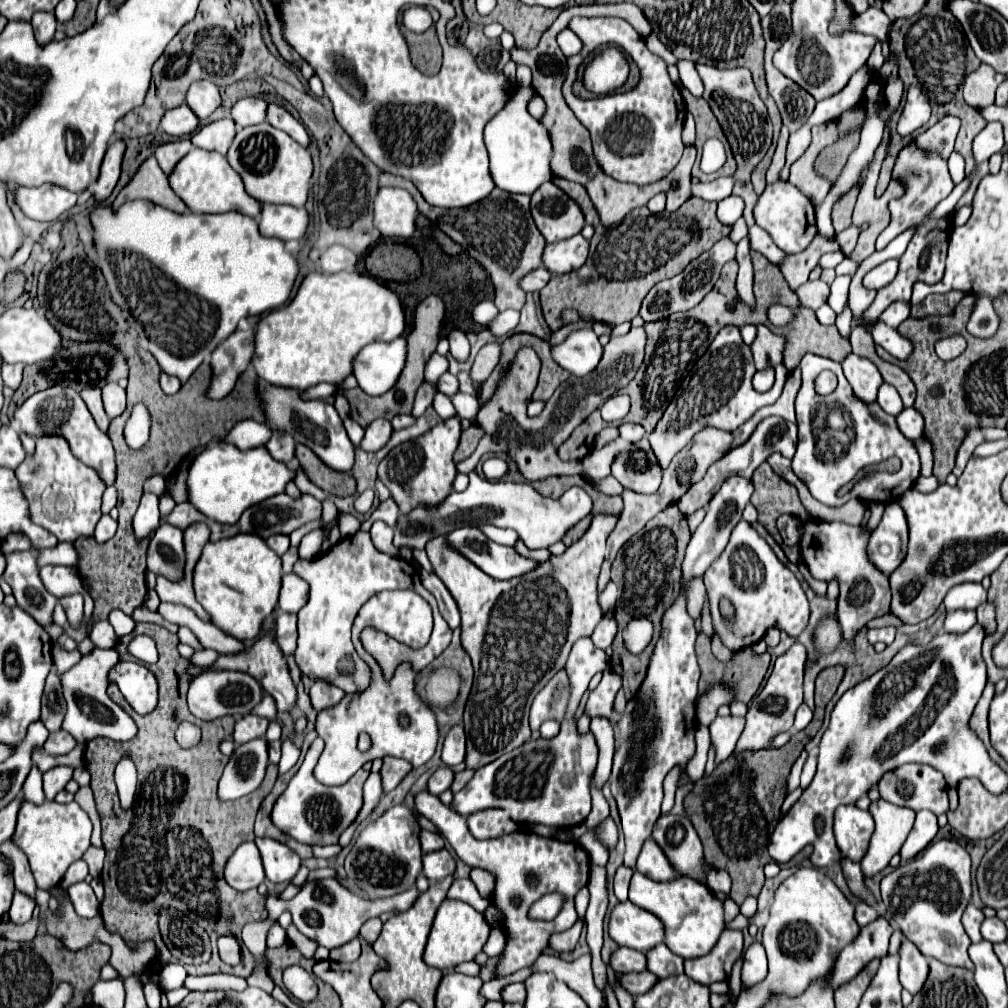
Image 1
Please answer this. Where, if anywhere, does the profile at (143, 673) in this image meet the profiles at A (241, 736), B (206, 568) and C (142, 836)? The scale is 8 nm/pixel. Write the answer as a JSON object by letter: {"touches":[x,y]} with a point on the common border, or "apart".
{"A":"apart","B":"apart","C":{"touches":[129,702]}}

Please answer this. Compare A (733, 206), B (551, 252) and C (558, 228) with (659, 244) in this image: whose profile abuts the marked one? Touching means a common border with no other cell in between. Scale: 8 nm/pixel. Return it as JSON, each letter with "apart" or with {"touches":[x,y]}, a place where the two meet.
{"A":{"touches":[719,219]},"B":{"touches":[580,267]},"C":{"touches":[572,198]}}

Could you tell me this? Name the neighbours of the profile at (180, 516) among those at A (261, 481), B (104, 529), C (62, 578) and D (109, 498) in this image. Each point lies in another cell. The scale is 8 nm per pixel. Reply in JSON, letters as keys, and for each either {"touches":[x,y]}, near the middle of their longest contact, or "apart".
{"A":{"touches":[196,507]},"B":"apart","C":"apart","D":"apart"}

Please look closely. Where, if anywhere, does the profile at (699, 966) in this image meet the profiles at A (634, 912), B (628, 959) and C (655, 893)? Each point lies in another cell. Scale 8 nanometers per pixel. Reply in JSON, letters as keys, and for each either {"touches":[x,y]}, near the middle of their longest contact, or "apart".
{"A":"apart","B":"apart","C":{"touches":[711,950]}}

